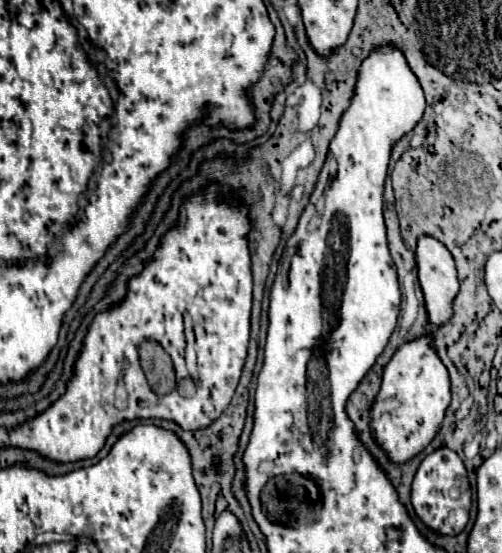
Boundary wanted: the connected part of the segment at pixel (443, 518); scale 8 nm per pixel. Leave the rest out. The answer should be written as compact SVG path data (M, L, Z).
M439 447L423 459L415 473L411 503L421 521L443 535L457 535L465 529L471 509L471 487L465 465L455 451L451 451L449 447Z

